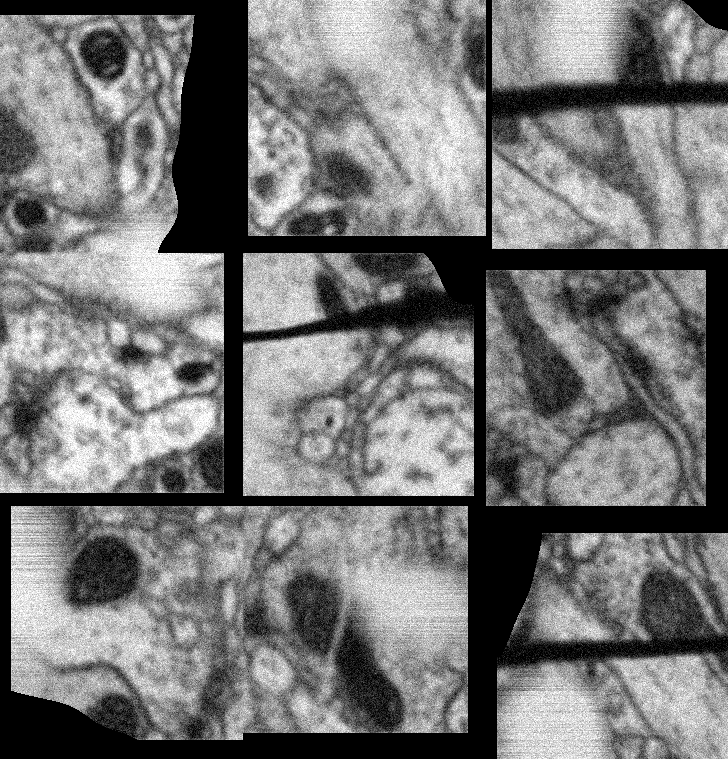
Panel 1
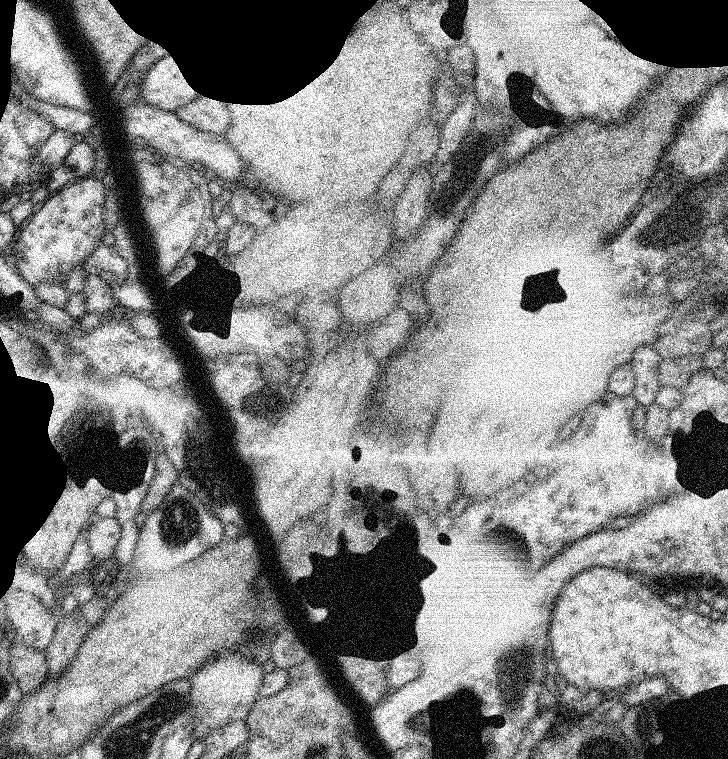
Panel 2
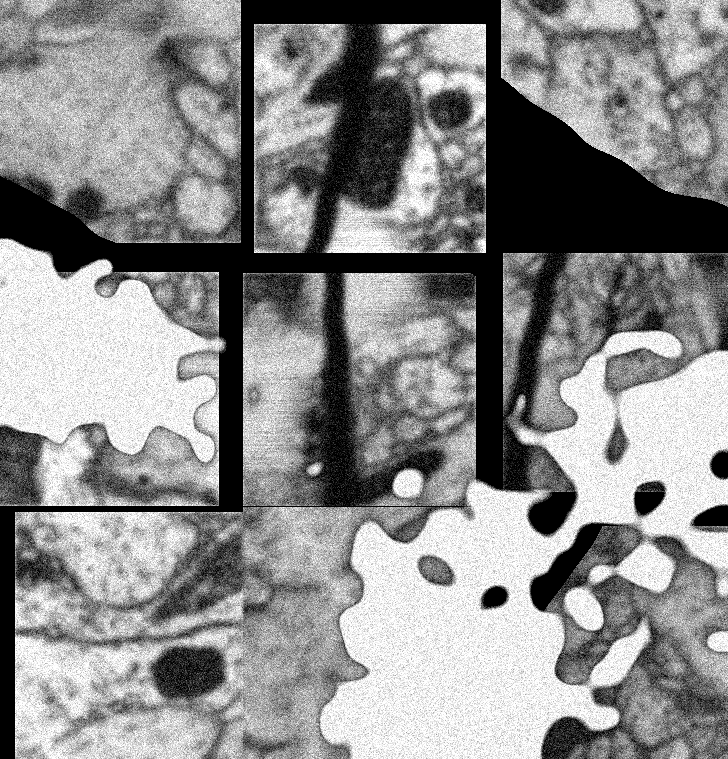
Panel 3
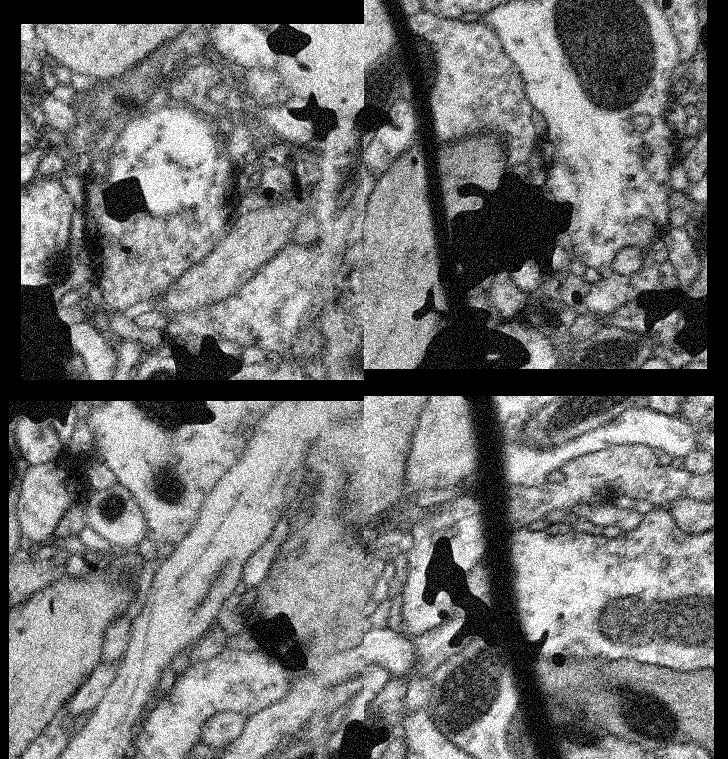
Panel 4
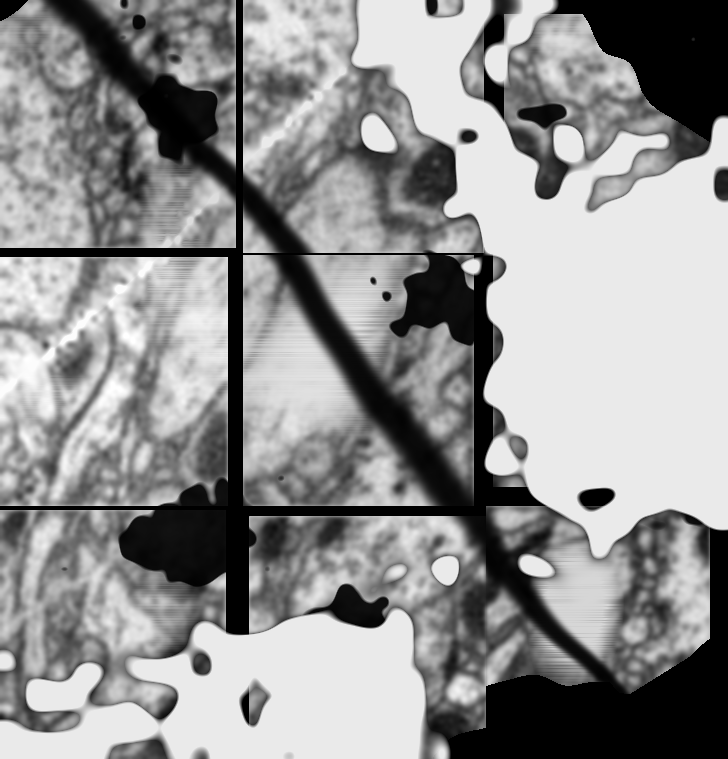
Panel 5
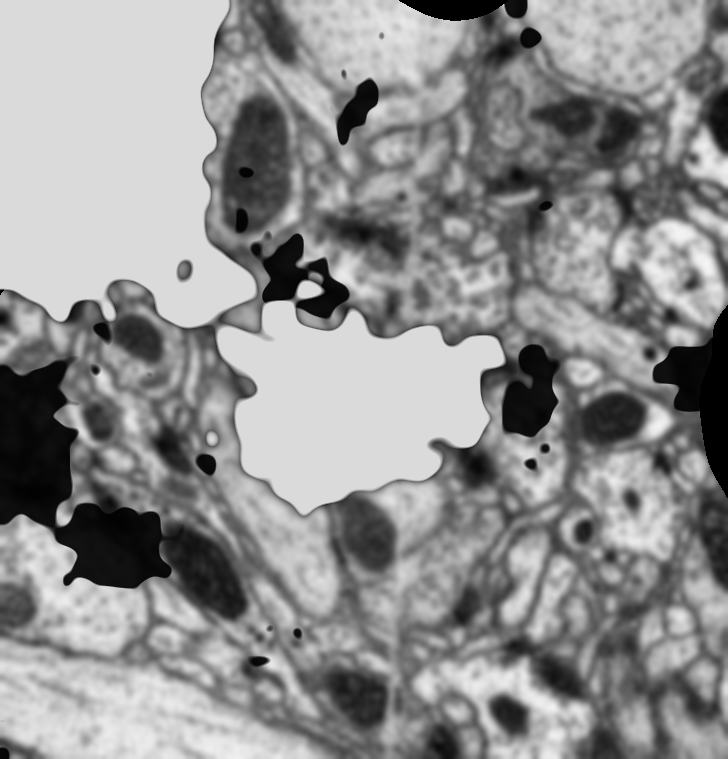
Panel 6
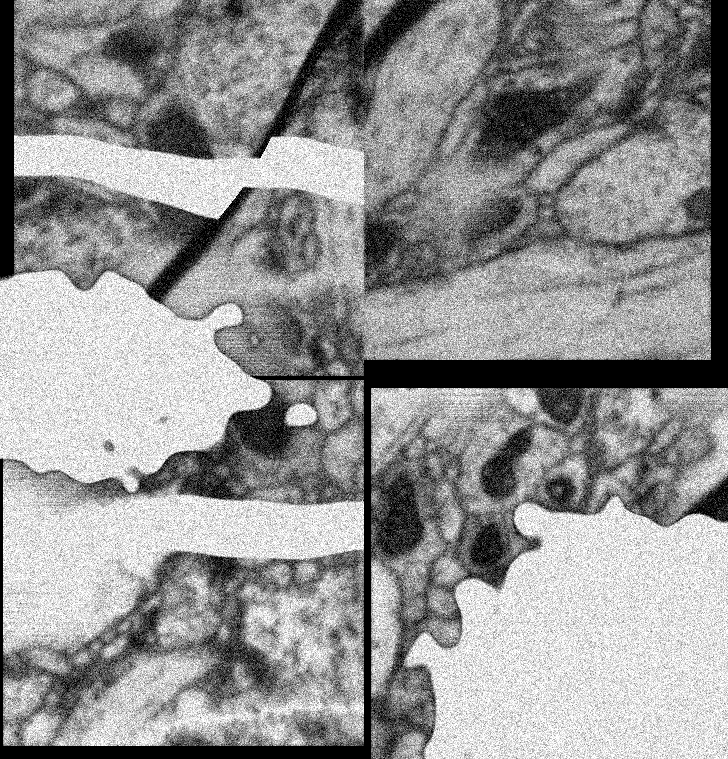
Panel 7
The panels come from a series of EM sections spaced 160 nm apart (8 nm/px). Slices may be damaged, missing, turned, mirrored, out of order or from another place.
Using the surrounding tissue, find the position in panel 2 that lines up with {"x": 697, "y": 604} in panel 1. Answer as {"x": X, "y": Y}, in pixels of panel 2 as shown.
{"x": 669, "y": 188}

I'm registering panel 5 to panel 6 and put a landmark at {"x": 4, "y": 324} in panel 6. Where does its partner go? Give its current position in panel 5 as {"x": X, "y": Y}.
{"x": 155, "y": 57}

